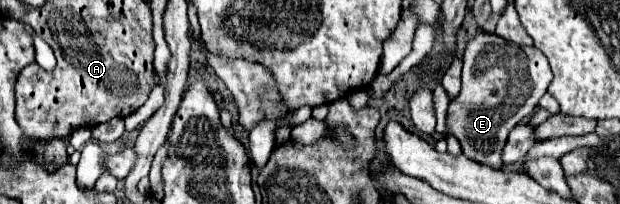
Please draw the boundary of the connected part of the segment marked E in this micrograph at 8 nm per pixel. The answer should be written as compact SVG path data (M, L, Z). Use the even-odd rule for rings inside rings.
M480 34L468 42L462 68L462 92L448 106L448 132L462 144L462 154L490 168L502 168L506 134L528 118L546 94L552 70L534 46L518 46L496 34Z

